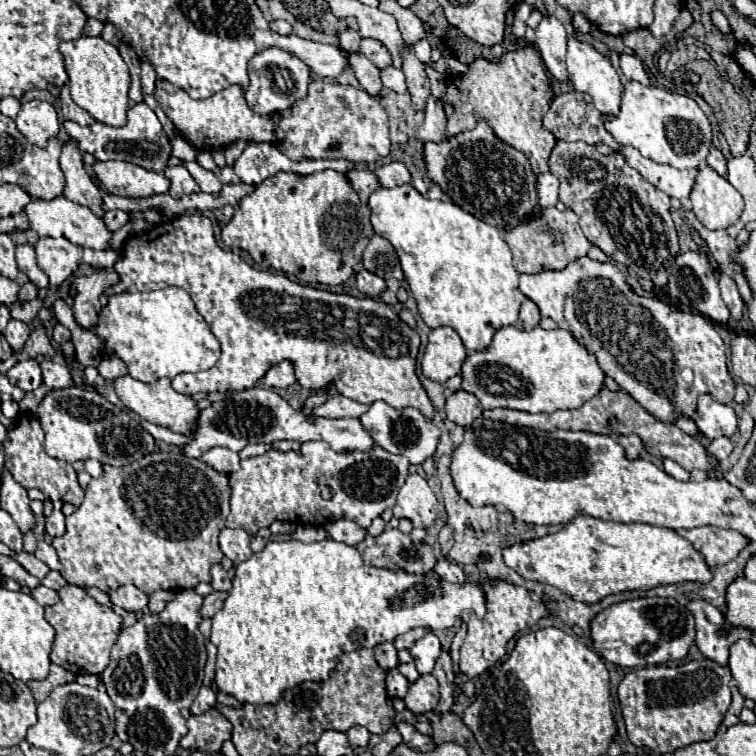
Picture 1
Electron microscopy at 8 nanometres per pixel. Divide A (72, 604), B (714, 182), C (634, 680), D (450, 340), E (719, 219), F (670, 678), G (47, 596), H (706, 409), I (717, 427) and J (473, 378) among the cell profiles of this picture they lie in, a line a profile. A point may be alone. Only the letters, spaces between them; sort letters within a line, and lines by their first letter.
A
B E
C F
D
G
H I
J

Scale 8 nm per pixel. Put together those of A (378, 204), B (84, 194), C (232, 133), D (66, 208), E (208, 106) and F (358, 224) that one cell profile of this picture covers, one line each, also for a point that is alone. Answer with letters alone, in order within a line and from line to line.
A
B
C E
D
F

